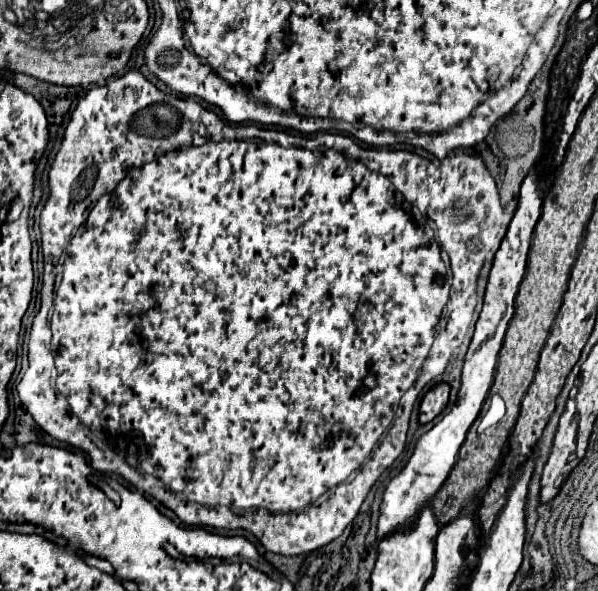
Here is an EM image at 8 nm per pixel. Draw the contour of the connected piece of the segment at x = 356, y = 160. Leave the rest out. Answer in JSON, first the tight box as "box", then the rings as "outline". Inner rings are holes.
{"box":[19,70,503,556],"outline":[[[129,70],[127,74],[111,80],[105,86],[93,86],[87,92],[87,96],[79,100],[67,124],[61,150],[57,152],[49,172],[51,194],[41,212],[41,222],[39,222],[41,240],[43,240],[41,248],[47,266],[43,274],[41,308],[33,320],[31,338],[29,338],[29,368],[19,382],[19,396],[27,406],[29,414],[33,416],[33,420],[51,438],[67,442],[87,452],[91,456],[93,468],[123,476],[139,492],[153,496],[163,506],[173,510],[181,522],[191,526],[211,526],[211,528],[227,528],[227,530],[243,528],[251,532],[265,546],[265,550],[283,556],[297,556],[317,550],[329,544],[331,540],[335,540],[337,536],[341,536],[345,526],[357,516],[359,506],[363,504],[375,480],[403,452],[405,434],[419,394],[435,376],[445,372],[451,354],[461,346],[469,330],[473,310],[476,310],[476,306],[482,300],[481,297],[484,297],[485,290],[480,291],[480,288],[484,287],[483,285],[478,287],[477,276],[480,277],[483,274],[481,271],[487,269],[489,265],[492,267],[493,258],[487,257],[487,254],[497,244],[497,234],[503,222],[503,208],[499,204],[495,180],[491,178],[485,162],[479,156],[471,156],[465,152],[451,152],[445,160],[431,162],[407,150],[373,148],[377,156],[369,156],[369,160],[365,160],[363,164],[363,148],[343,134],[329,134],[329,132],[317,134],[313,138],[307,138],[307,142],[313,144],[307,144],[305,148],[305,144],[301,144],[301,140],[305,142],[305,138],[295,140],[295,136],[287,136],[287,140],[275,144],[259,138],[241,136],[241,132],[245,132],[245,126],[235,126],[235,128],[225,126],[211,110],[205,110],[197,98],[165,94],[137,70]],[[197,116],[205,120],[205,128],[197,130]],[[421,210],[439,226],[439,240],[451,262],[453,280],[450,297],[447,268],[439,256],[435,234],[427,226]],[[61,248],[65,248],[65,260],[61,264],[63,278],[57,286],[57,292],[53,292],[55,276],[57,276],[55,266],[59,264]],[[53,304],[55,304],[55,312],[51,316],[51,326],[49,326],[47,316]]]}

